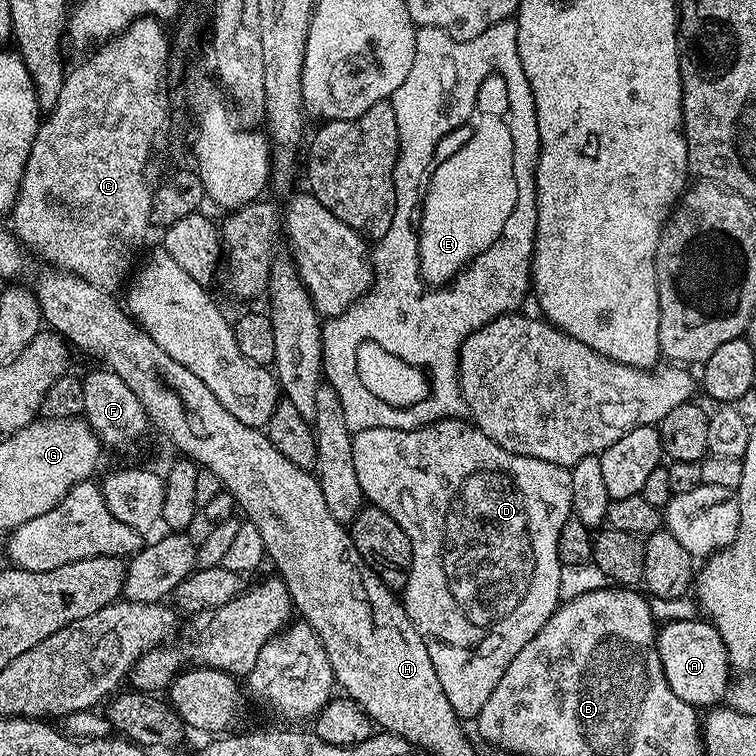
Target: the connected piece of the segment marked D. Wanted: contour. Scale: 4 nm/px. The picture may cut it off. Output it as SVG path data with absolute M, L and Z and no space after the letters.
M464 418L438 420L423 428L367 428L355 433L352 438L354 450L354 471L358 473L358 482L364 491L364 499L373 508L386 510L398 526L410 538L412 547L412 569L410 578L402 590L402 603L410 622L414 622L414 630L426 642L426 650L430 654L430 662L434 662L434 670L438 674L438 682L442 682L442 690L446 690L446 698L450 698L450 706L454 706L461 721L472 722L479 716L482 706L490 702L490 694L494 694L494 686L506 674L506 666L514 662L518 650L546 626L546 622L556 613L562 601L560 599L560 569L558 558L558 533L572 515L572 482L571 471L565 465L546 462L542 458L530 458L522 454L510 454L510 450L502 450L498 442L486 438L482 430Z

